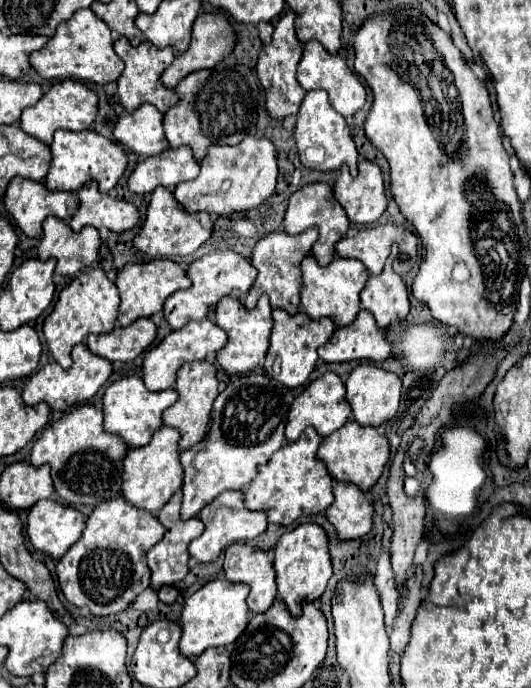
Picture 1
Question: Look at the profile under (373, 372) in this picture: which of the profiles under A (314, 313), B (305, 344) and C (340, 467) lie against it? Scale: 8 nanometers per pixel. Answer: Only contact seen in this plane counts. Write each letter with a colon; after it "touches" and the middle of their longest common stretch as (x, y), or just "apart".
A: apart
B: apart
C: touches (365, 425)

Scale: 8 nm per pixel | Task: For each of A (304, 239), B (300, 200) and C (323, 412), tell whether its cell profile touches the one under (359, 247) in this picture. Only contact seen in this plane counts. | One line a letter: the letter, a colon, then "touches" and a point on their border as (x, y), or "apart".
A: apart
B: touches (337, 242)
C: apart

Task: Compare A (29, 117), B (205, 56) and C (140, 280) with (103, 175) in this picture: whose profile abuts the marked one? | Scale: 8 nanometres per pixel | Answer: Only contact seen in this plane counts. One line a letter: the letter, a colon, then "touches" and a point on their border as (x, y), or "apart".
A: touches (67, 130)
B: apart
C: apart

